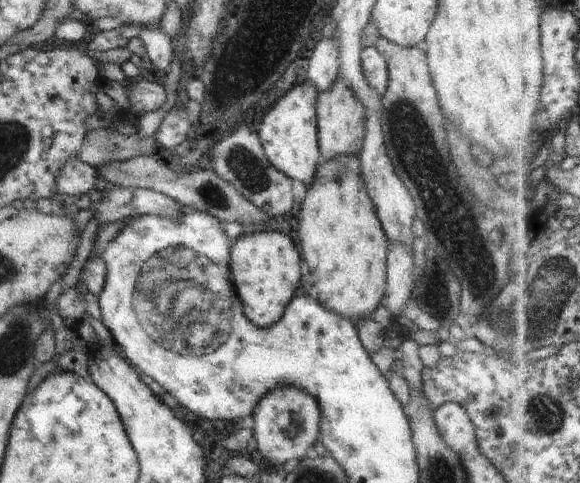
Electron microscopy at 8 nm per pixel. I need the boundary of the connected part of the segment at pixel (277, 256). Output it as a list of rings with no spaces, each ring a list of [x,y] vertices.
[[[246,229],[242,235],[233,240],[231,245],[230,267],[231,280],[234,283],[237,295],[241,300],[242,312],[256,326],[269,327],[277,323],[290,300],[294,297],[294,290],[300,288],[300,256],[293,240],[281,231],[255,231]]]

